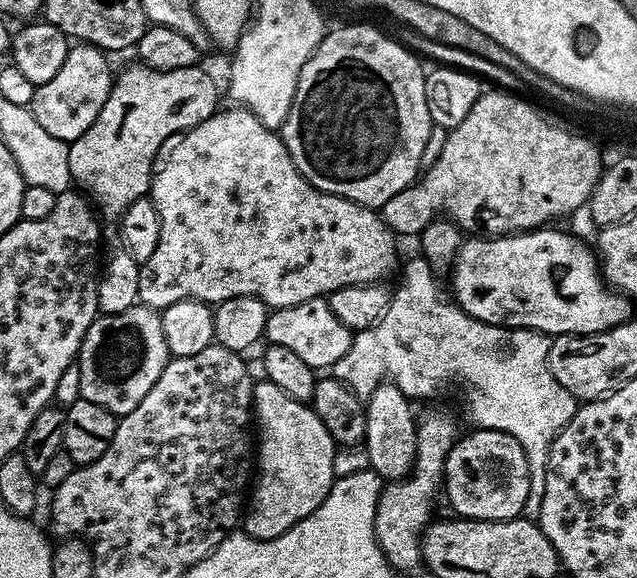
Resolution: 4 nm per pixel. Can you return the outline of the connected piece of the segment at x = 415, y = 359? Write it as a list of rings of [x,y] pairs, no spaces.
[[[424,258],[409,260],[403,267],[403,280],[392,292],[391,304],[385,309],[385,317],[381,317],[381,321],[377,321],[377,325],[369,329],[354,332],[349,353],[345,353],[341,361],[329,368],[330,374],[364,401],[369,399],[384,380],[394,383],[411,401],[427,399],[430,395],[437,394],[439,387],[446,383],[456,383],[457,386],[464,387],[467,411],[475,422],[472,424],[484,431],[509,433],[509,437],[513,437],[519,442],[521,449],[525,449],[531,480],[522,518],[538,520],[541,501],[545,497],[549,449],[557,433],[561,433],[561,429],[565,429],[565,425],[569,425],[569,421],[575,416],[577,406],[575,395],[569,393],[569,389],[565,389],[565,385],[561,385],[561,381],[557,381],[557,377],[553,377],[549,369],[552,336],[524,327],[508,329],[477,321],[466,315],[450,298],[443,299],[438,282],[440,280]]]

